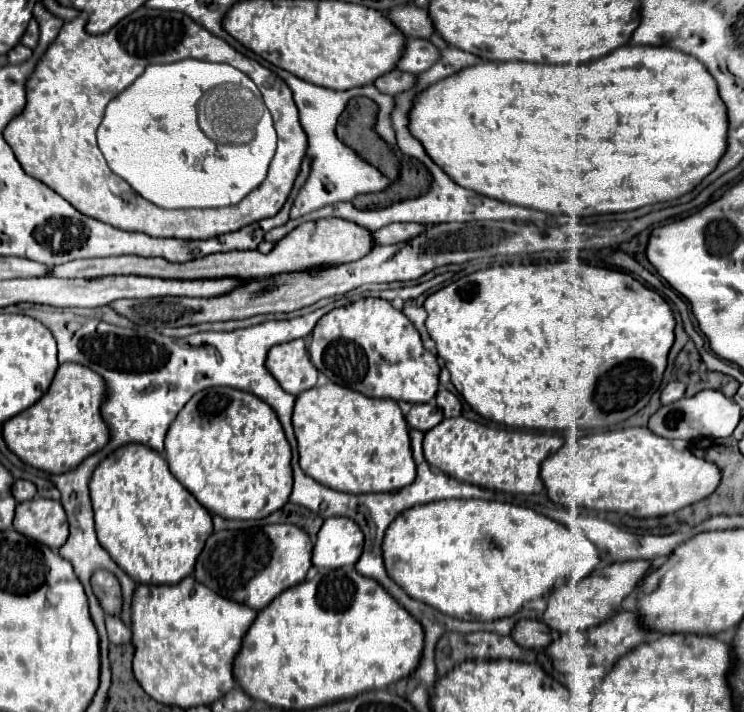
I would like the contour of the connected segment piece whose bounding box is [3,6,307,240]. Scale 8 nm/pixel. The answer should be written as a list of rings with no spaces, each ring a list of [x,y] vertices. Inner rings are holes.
[[[141,6],[139,10],[135,10],[129,16],[125,16],[123,20],[119,20],[105,34],[87,34],[85,32],[85,18],[77,16],[71,22],[63,24],[59,36],[51,42],[51,46],[47,48],[47,52],[41,58],[43,60],[37,62],[33,74],[27,78],[27,104],[25,104],[23,112],[17,114],[11,120],[11,124],[5,126],[3,138],[13,148],[19,164],[23,166],[23,170],[29,176],[47,184],[51,190],[55,190],[59,196],[63,196],[81,214],[95,218],[99,222],[105,222],[109,226],[115,226],[119,230],[143,232],[143,234],[161,236],[161,238],[181,238],[181,240],[201,238],[201,240],[205,240],[205,238],[213,238],[219,234],[239,230],[251,222],[271,218],[285,204],[285,200],[293,188],[293,182],[299,174],[299,166],[301,166],[301,160],[305,156],[305,150],[307,150],[307,140],[305,140],[307,136],[299,124],[299,112],[297,112],[297,106],[293,102],[293,94],[291,94],[289,86],[277,76],[277,88],[273,88],[275,86],[275,74],[271,70],[263,68],[259,62],[239,54],[225,40],[221,40],[221,38],[213,36],[211,32],[199,28],[199,24],[191,24],[191,20],[187,20],[187,16],[179,16],[179,12],[159,12],[159,10],[151,10],[151,8]],[[181,58],[225,62],[225,64],[231,64],[233,68],[245,72],[261,90],[263,102],[273,116],[275,130],[277,130],[277,152],[275,152],[275,158],[271,162],[267,180],[263,180],[263,184],[255,192],[251,192],[251,196],[247,196],[247,200],[241,200],[239,204],[235,204],[235,208],[217,208],[217,210],[211,210],[211,208],[209,210],[155,208],[155,204],[147,204],[147,200],[143,200],[139,194],[131,192],[131,188],[127,188],[127,184],[123,184],[123,180],[119,180],[107,168],[107,162],[103,160],[103,154],[99,152],[95,132],[97,132],[103,118],[99,112],[105,110],[109,100],[115,94],[119,94],[121,90],[125,90],[137,76],[141,76],[145,66],[155,64],[155,62],[177,62]]]

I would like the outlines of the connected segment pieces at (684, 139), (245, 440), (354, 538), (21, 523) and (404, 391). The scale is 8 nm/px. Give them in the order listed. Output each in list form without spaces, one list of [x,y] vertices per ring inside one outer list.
[[[627,44],[609,52],[607,56],[587,64],[533,64],[533,62],[479,62],[467,66],[419,92],[409,110],[411,136],[421,142],[427,156],[443,168],[443,172],[467,190],[475,190],[481,196],[495,198],[499,202],[517,204],[547,214],[567,214],[573,218],[627,212],[647,204],[675,200],[691,192],[719,162],[723,150],[727,150],[727,112],[719,100],[713,76],[699,60],[673,48],[663,46],[633,46]]]
[[[229,386],[197,392],[165,436],[171,474],[203,508],[227,520],[257,520],[279,510],[291,496],[291,446],[275,410],[251,392]]]
[[[345,516],[327,518],[317,534],[313,546],[313,566],[317,568],[341,568],[355,564],[363,550],[363,532]]]
[[[33,498],[17,504],[13,528],[31,540],[39,540],[43,546],[47,544],[51,550],[59,550],[69,536],[63,506],[47,498]]]
[[[361,298],[323,316],[311,332],[309,354],[317,370],[331,382],[359,390],[371,398],[417,404],[429,402],[437,394],[441,370],[437,358],[423,348],[413,322],[381,298]]]

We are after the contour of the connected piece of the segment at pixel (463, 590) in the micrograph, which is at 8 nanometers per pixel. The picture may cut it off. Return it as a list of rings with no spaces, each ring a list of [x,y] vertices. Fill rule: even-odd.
[[[439,500],[439,502],[429,502],[429,504],[419,504],[419,506],[413,506],[409,508],[407,512],[403,510],[387,528],[385,532],[385,538],[383,538],[383,544],[381,544],[381,550],[383,550],[383,564],[385,564],[385,570],[387,574],[393,578],[393,582],[397,586],[401,586],[411,598],[423,602],[423,604],[429,604],[431,608],[447,614],[447,616],[455,616],[459,620],[497,620],[497,618],[505,618],[505,616],[511,616],[515,614],[517,610],[521,610],[521,606],[529,600],[535,600],[535,598],[543,598],[547,592],[551,592],[553,586],[557,586],[557,582],[561,580],[581,580],[581,576],[587,576],[587,572],[595,570],[599,566],[599,552],[595,548],[595,544],[591,540],[587,540],[587,536],[583,534],[583,530],[569,530],[567,526],[543,516],[543,514],[537,514],[533,512],[531,508],[523,508],[523,506],[515,506],[515,504],[507,504],[507,502],[489,502],[489,500]],[[483,542],[495,542],[495,548],[493,550],[487,550],[487,544]]]

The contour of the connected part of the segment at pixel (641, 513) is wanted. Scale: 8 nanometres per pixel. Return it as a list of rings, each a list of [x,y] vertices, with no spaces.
[[[621,428],[607,430],[589,436],[569,436],[563,448],[549,456],[541,464],[541,480],[547,488],[547,496],[561,506],[569,508],[593,508],[607,512],[625,512],[635,518],[663,516],[677,512],[697,500],[709,496],[715,490],[721,476],[717,476],[717,466],[707,460],[693,456],[683,440],[667,440],[653,434],[649,428]]]

